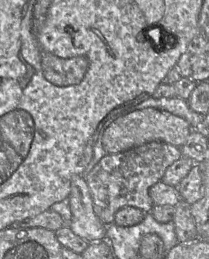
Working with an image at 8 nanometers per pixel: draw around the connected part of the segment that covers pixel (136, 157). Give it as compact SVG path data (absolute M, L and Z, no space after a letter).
M152 141L124 152L106 154L86 176L96 215L104 225L114 222L115 213L124 206L151 212L154 203L149 188L161 181L166 169L182 156L180 148L161 141Z

